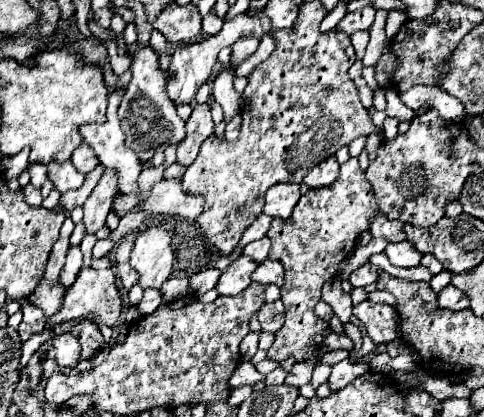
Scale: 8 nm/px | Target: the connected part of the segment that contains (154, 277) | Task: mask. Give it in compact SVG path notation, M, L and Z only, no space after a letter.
M153 226L137 236L131 266L139 272L143 290L161 288L173 270L173 248L170 233L162 226Z

